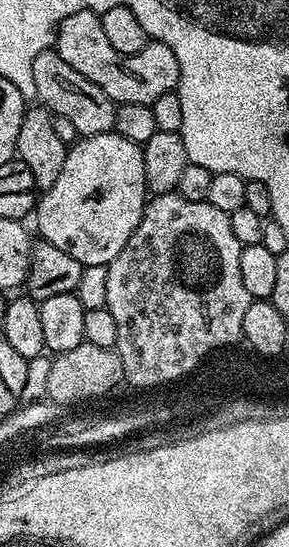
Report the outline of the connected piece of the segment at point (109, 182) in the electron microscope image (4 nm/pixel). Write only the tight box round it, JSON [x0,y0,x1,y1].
[33,129,148,267]

